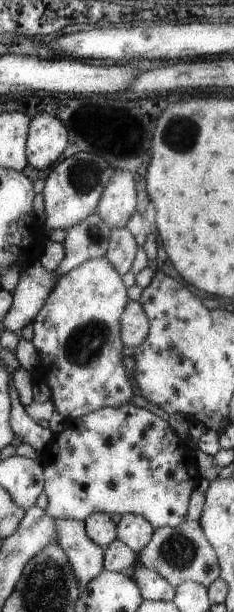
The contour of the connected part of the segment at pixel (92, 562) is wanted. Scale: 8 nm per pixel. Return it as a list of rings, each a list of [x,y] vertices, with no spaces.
[[[55,518],[57,542],[67,555],[81,587],[87,586],[104,570],[104,552],[87,536],[85,522],[73,518]]]

